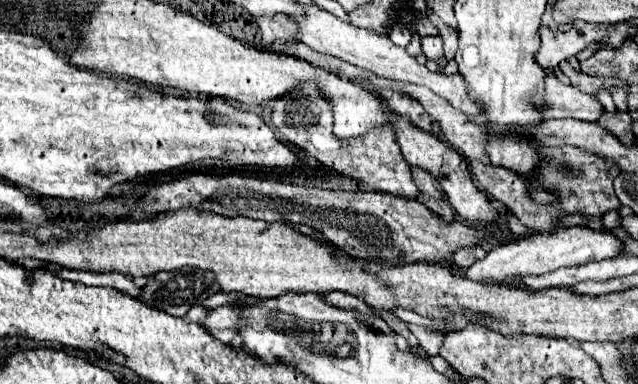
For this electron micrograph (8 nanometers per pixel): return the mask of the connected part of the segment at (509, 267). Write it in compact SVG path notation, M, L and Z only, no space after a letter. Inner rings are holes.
M574 226L574 228L564 228L556 230L552 234L534 234L530 238L510 242L504 246L492 248L482 260L476 260L472 266L464 268L460 274L468 280L476 282L494 282L494 284L504 284L504 282L514 282L524 276L536 276L536 274L546 274L552 270L558 270L562 266L576 266L576 264L586 264L590 260L604 260L604 258L614 258L622 252L622 244L616 236L612 236L608 230L596 232L584 226Z

